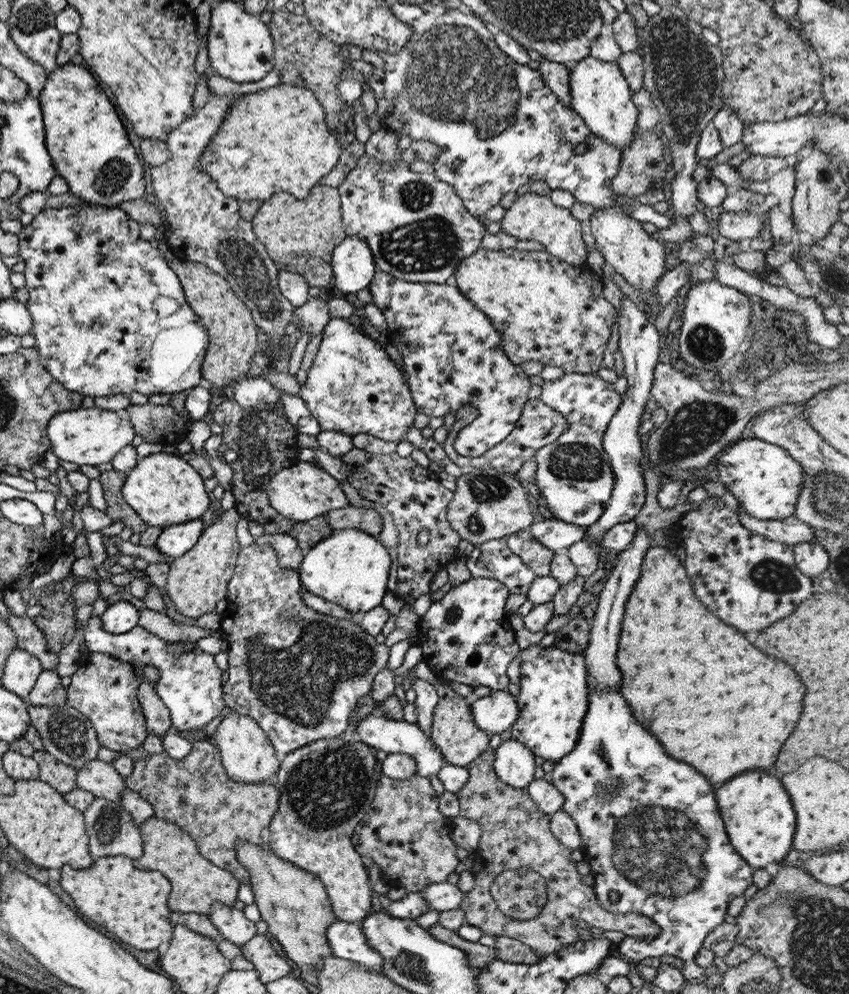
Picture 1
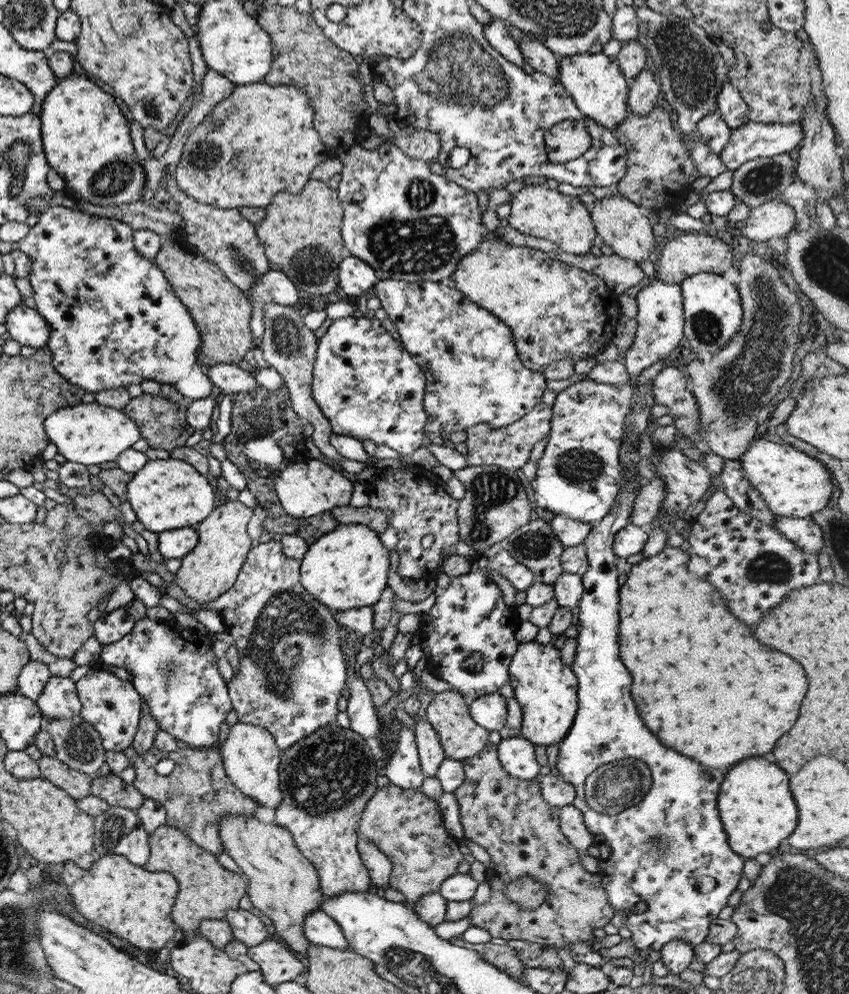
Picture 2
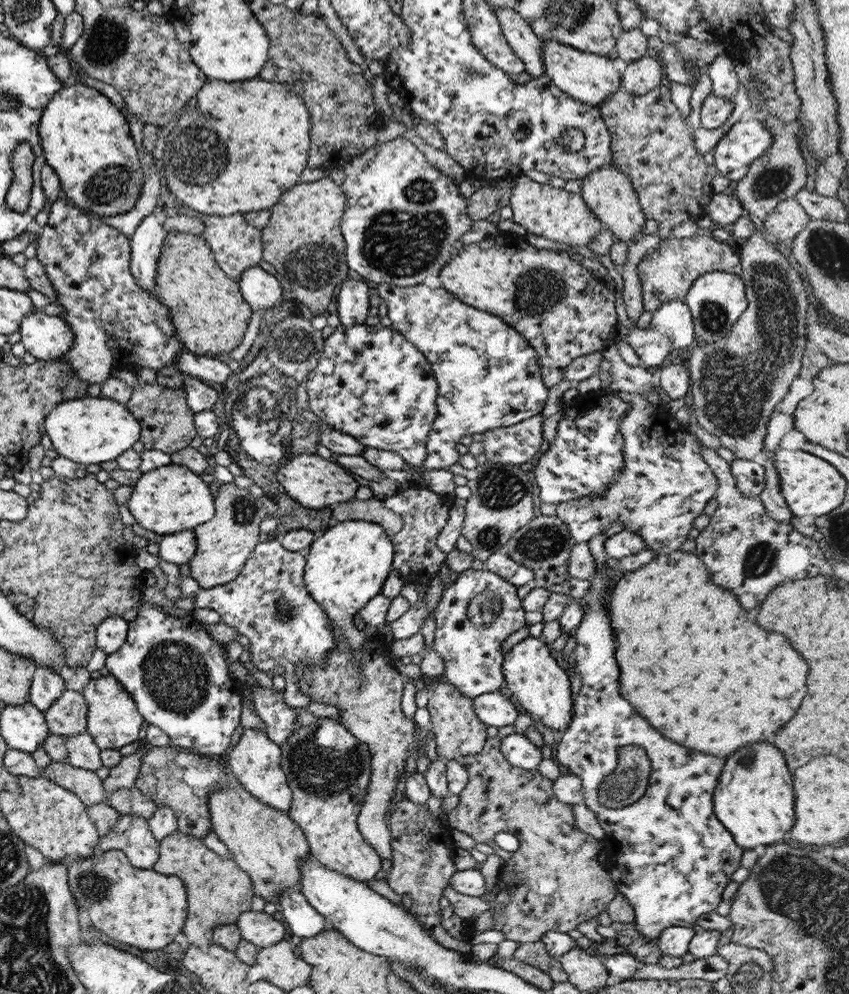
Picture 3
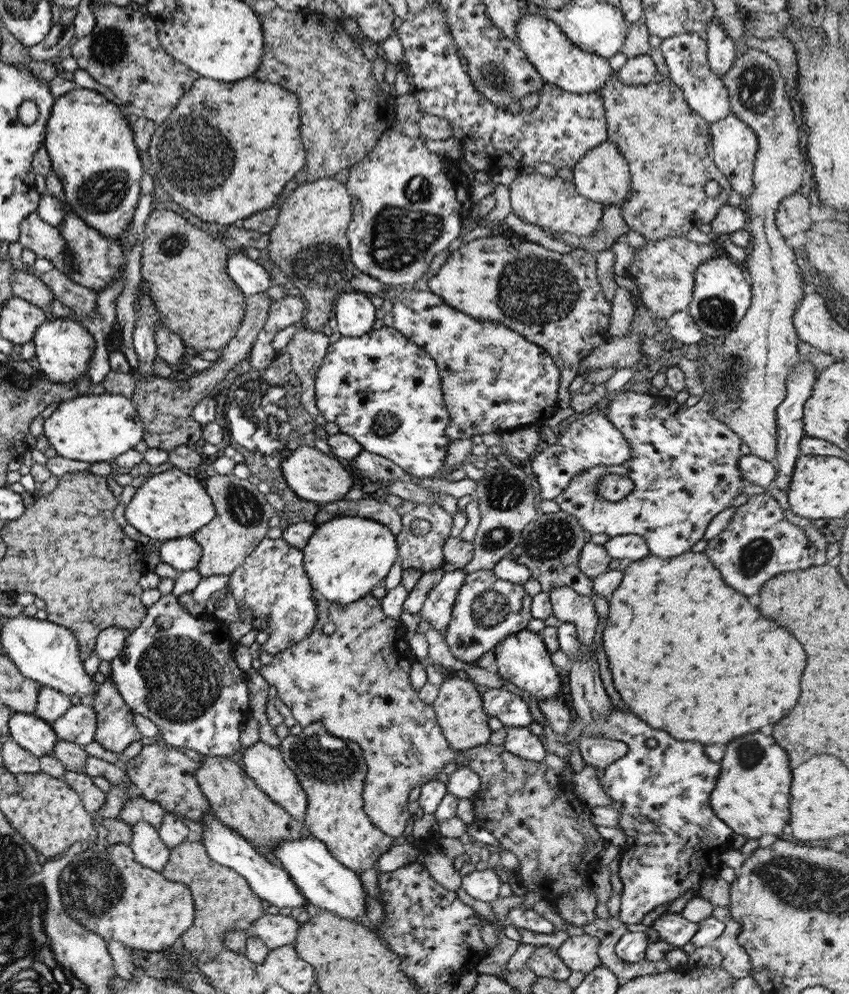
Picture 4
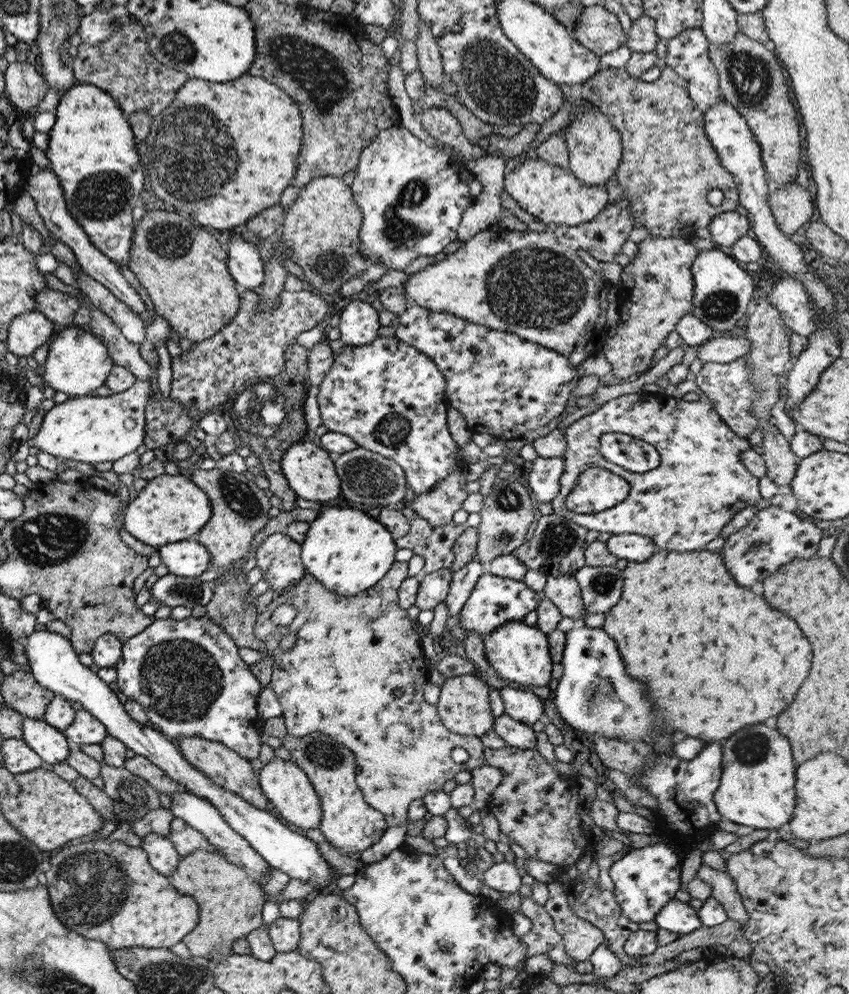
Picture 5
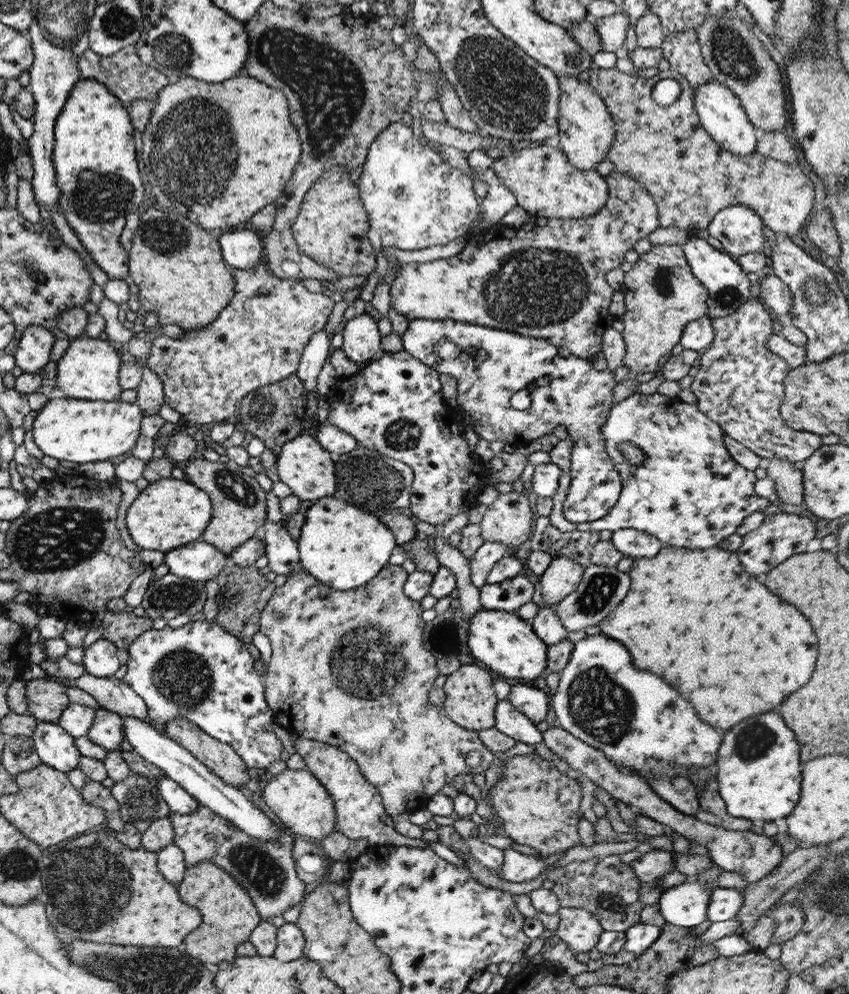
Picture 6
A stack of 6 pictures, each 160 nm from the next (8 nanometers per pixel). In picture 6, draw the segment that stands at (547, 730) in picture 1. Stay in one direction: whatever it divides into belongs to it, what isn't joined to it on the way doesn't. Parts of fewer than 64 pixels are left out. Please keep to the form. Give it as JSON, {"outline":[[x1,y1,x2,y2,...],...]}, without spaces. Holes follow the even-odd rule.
{"outline":[[481,607,468,620,467,641,472,656,489,667,499,678,523,678,533,680,546,670,546,648,548,647,536,634,530,623,515,612,485,610]]}

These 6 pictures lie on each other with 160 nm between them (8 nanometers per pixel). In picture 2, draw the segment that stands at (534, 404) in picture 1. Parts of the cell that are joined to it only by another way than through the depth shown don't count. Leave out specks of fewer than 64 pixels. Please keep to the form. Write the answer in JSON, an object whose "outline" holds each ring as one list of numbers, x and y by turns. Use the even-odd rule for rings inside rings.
{"outline":[[540,401,520,420,503,426,503,428,491,429,485,423,473,425,465,431,467,454,463,457,466,459,466,467,494,465,507,470,521,469,528,461,529,451,535,446,535,443,547,440,551,416,551,407]]}

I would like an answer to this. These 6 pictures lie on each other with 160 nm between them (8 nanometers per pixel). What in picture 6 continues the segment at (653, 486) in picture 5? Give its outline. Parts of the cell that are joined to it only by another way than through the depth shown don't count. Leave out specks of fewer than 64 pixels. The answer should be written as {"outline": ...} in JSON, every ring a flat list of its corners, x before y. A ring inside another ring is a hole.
{"outline":[[657,392,651,395,633,393,610,408,605,423,599,426,599,434,603,447,619,474,621,488,615,504,597,520,584,523,565,520,562,502,567,496,570,483,570,443,561,440,548,451,550,461,560,471,557,488,550,496,552,509,548,519,561,532,590,530,599,533,601,530,635,529,652,534,662,546,689,548,689,550,709,549,731,536,746,516,763,511,770,503,767,498,755,495,753,484,757,478,754,472,738,466,729,456,723,443,724,433,720,426,709,421,709,418,701,414,695,405,684,404,677,396,670,398],[625,442,633,443,642,450,644,461,641,466,629,466,630,462,620,455,617,445]]}

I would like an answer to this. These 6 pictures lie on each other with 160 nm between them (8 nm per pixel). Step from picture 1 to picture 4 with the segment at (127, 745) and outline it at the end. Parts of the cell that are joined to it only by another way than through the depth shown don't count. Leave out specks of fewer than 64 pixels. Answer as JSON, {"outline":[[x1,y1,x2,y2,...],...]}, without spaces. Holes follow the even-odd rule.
{"outline":[[109,678,97,684,90,706,96,714,94,741,105,750,121,754,128,744,142,740,133,724,132,710]]}

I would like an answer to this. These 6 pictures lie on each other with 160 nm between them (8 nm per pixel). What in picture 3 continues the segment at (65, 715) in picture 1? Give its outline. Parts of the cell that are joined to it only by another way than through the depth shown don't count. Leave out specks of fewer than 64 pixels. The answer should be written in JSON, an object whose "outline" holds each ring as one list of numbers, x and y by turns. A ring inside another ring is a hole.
{"outline":[[84,730,75,736,63,736,67,751,67,763,75,768,94,771,101,768,99,749]]}

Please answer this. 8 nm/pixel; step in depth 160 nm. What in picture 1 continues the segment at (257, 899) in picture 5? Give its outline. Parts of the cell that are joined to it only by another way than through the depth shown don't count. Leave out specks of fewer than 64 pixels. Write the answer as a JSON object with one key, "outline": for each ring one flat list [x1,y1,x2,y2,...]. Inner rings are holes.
{"outline":[[148,818,137,824,142,840,142,855,132,861,139,870,159,870,171,884,167,906,172,912,209,915,211,905,219,902,232,907,237,900,238,880,226,870,201,856,193,839,168,820]]}

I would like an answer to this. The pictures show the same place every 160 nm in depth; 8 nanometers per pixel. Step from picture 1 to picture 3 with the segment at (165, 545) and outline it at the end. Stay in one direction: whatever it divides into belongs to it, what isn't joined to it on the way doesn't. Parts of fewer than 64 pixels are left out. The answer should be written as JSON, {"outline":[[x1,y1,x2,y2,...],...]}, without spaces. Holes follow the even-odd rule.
{"outline":[[187,530,165,534,157,545,158,559,174,565,187,564,195,553,195,535]]}

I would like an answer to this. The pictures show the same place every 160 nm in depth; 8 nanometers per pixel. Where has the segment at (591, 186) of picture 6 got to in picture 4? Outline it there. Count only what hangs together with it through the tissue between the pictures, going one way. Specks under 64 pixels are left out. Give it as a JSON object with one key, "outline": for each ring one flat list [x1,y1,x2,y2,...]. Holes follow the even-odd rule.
{"outline":[[519,171,508,185,508,191,513,215,529,224,536,224,545,231,569,232,583,237,591,234,599,225,602,206,582,197,572,182,557,175,547,177,535,171,530,174]]}

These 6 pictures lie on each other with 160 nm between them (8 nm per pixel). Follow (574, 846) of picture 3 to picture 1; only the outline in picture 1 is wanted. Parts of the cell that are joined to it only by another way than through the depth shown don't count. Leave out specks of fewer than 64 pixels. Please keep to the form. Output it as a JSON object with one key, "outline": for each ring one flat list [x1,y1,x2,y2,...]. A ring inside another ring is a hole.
{"outline":[[487,746,477,758,464,766,468,777,465,784,455,793,459,803,458,815,476,822,481,828,480,844,483,846,479,844,477,850,479,858,487,862,475,862,470,868,470,872,475,876,474,886,463,894,458,906,463,912,465,924,475,925,477,930,487,936,503,936,525,943,538,957,556,954,557,951,577,942,577,922,583,922,590,929,621,932,627,938,649,940,656,937,660,929,649,918,635,913,617,916,599,906,593,888,581,882,581,875,575,867,576,862,571,859,569,853,571,849,563,846,550,831,550,815,537,808,525,789,508,787,502,783,493,770,493,759,494,751],[499,840,505,840,509,844,513,842,519,846,501,850,499,846,495,846,503,844],[517,867,527,867,542,876,545,879,547,894,547,901,539,915,523,922,515,922,503,916,489,893,493,879,500,872]]}

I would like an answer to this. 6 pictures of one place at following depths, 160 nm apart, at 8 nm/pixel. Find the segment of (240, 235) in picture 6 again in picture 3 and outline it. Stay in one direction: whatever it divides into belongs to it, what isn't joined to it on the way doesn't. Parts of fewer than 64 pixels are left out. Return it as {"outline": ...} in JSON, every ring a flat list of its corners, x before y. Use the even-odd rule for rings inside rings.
{"outline":[[258,265,245,267,237,278,237,286,243,300,252,312,277,307,281,301,279,281]]}

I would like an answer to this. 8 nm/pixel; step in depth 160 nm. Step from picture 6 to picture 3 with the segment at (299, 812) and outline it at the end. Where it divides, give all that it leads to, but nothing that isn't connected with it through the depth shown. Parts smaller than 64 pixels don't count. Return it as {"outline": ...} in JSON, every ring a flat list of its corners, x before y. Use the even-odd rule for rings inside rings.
{"outline":[[244,728,241,738,237,744,232,745,229,757,226,757,223,762,229,764,236,780,254,799,275,810,285,812,289,810,292,802,292,792,287,784,285,773,279,766,280,756,280,745,269,740,265,731]]}

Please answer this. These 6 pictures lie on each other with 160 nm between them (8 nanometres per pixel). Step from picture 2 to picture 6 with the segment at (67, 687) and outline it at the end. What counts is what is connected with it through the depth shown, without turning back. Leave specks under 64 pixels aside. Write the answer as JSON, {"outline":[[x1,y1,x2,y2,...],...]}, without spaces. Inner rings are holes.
{"outline":[[99,707,85,735,93,744,102,746,106,751,118,750,119,744,124,740,122,718,114,712]]}

